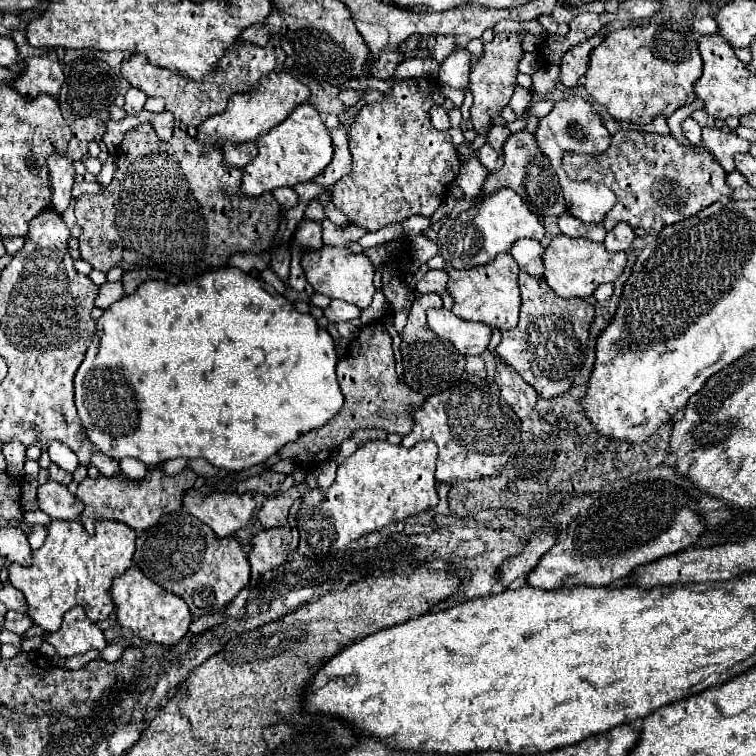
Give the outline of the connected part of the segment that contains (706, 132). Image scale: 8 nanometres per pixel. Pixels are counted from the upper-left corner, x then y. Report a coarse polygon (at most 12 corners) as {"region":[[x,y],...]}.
{"region":[[703,129],[703,147],[727,173],[735,171],[733,155],[747,153],[751,143],[735,131]]}

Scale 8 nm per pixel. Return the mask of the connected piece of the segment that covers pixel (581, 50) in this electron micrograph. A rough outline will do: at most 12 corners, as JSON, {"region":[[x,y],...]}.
{"region":[[601,35],[569,49],[561,59],[559,81],[567,89],[579,85],[589,65],[589,53]]}

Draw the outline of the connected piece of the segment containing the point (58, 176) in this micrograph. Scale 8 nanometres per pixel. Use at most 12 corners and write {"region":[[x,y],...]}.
{"region":[[51,155],[49,209],[63,215],[75,179],[67,155]]}

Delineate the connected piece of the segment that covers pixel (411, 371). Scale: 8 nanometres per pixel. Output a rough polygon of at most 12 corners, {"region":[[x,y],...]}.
{"region":[[419,295],[401,331],[403,379],[423,397],[467,377],[465,357],[427,325]]}

